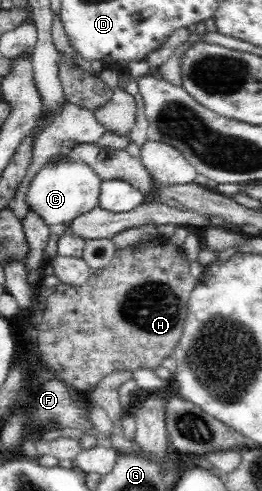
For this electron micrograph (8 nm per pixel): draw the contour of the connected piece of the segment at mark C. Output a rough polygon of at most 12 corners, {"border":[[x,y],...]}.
{"border":[[49,162],[27,188],[28,212],[67,227],[99,206],[86,162]]}

